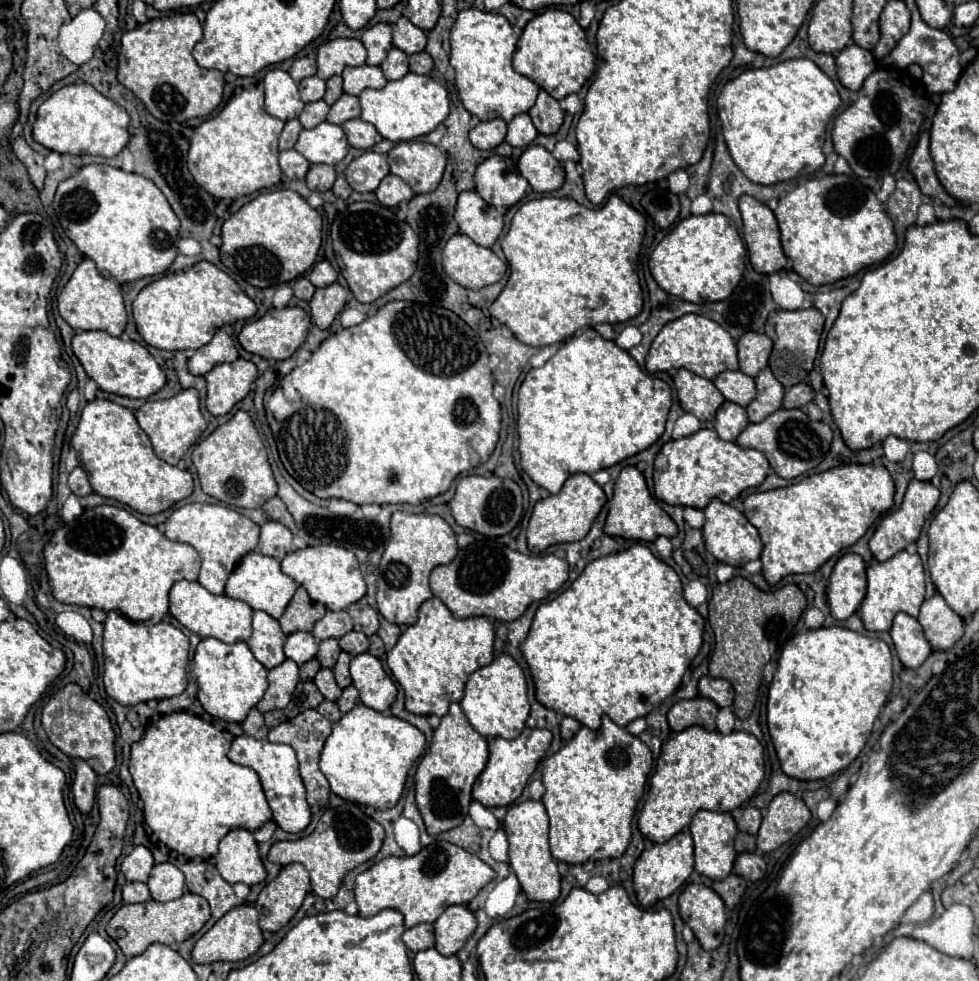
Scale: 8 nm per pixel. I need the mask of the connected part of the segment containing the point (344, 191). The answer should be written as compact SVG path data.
M339 175L339 177L335 179L331 191L333 191L337 197L341 197L341 199L347 199L347 197L351 195L351 187L349 187L349 183L347 183L347 179L345 179L343 175Z

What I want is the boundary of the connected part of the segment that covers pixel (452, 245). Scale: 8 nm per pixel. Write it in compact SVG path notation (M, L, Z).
M457 233L443 249L443 269L455 283L467 289L483 289L497 283L505 275L507 265L491 249Z

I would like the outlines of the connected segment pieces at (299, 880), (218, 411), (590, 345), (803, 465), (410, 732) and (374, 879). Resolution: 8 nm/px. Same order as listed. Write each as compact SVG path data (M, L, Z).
M291 863L263 887L255 907L259 911L259 925L263 931L279 931L301 907L305 895L311 891L309 871L301 863Z
M239 357L233 363L217 365L205 375L205 379L207 379L207 409L213 415L227 415L251 391L251 383L257 379L257 367L253 361Z
M593 327L589 329L583 329L583 333L579 337L571 337L567 339L559 349L557 353L539 369L531 369L527 375L525 375L525 381L521 383L521 389L519 389L517 413L517 431L519 431L519 453L521 453L521 467L523 471L539 485L539 487L545 487L549 493L559 493L559 489L563 487L565 479L573 473L595 473L599 469L607 469L627 457L633 457L641 451L645 451L647 447L651 447L665 431L665 421L667 421L667 413L669 413L669 407L671 407L671 387L657 379L657 377L649 377L641 371L641 367L637 365L637 361L621 347L617 347L613 341L607 341L603 339Z
M779 409L761 423L749 423L737 437L739 447L751 447L769 459L773 471L783 479L793 479L815 469L831 447L833 431L821 421L811 421L801 409Z
M359 703L333 725L321 751L321 771L335 795L385 811L401 799L407 773L423 751L425 735L415 725Z
M433 841L423 847L417 855L411 857L385 857L371 869L363 871L355 879L355 903L359 905L361 917L377 915L383 909L397 909L405 915L407 927L415 927L419 923L433 923L447 907L451 905L467 905L491 879L495 879L495 871L483 863L479 857L467 853L463 847L457 847L449 841Z

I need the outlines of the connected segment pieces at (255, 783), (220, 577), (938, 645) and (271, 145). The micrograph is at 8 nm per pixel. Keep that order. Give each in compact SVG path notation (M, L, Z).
M179 711L161 715L159 721L151 723L141 737L141 741L131 745L129 771L133 775L139 798L143 802L143 821L145 832L154 844L151 852L155 864L169 862L168 858L209 859L215 855L219 841L233 829L257 831L271 819L271 809L267 805L259 775L251 767L235 765L229 761L227 751L231 743L223 731L200 717Z
M189 503L173 511L173 515L165 521L163 533L171 541L185 541L193 545L201 557L201 573L199 583L213 595L221 595L225 591L225 581L229 573L235 569L239 559L253 551L259 541L259 525L247 519L245 515L211 503Z
M939 593L921 605L917 619L933 649L949 649L963 635L963 619L945 603Z
M261 84L247 87L234 94L221 113L195 129L187 154L187 167L195 183L215 199L237 199L281 181L283 173L277 163L277 141L285 123L267 115L264 107Z

